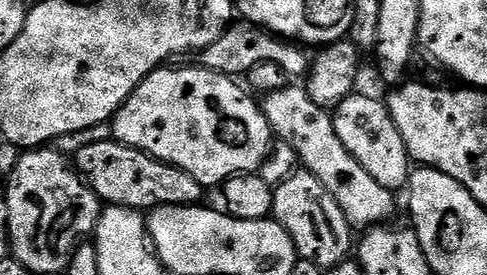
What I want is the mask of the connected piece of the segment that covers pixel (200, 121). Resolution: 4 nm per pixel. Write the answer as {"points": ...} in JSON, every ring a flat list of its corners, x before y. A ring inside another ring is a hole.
{"points":[[162,66,150,74,127,98,127,102,123,102,111,121,112,139,143,150,156,160,187,170,187,174,191,174,191,178,195,178,195,182,199,182,205,190,215,187,216,184,217,187,224,185,233,176,260,173,275,139,262,105,258,101,256,104,252,100,254,97,244,87,241,89,237,85,240,83,232,76,224,76,204,66,169,67,173,66]]}

